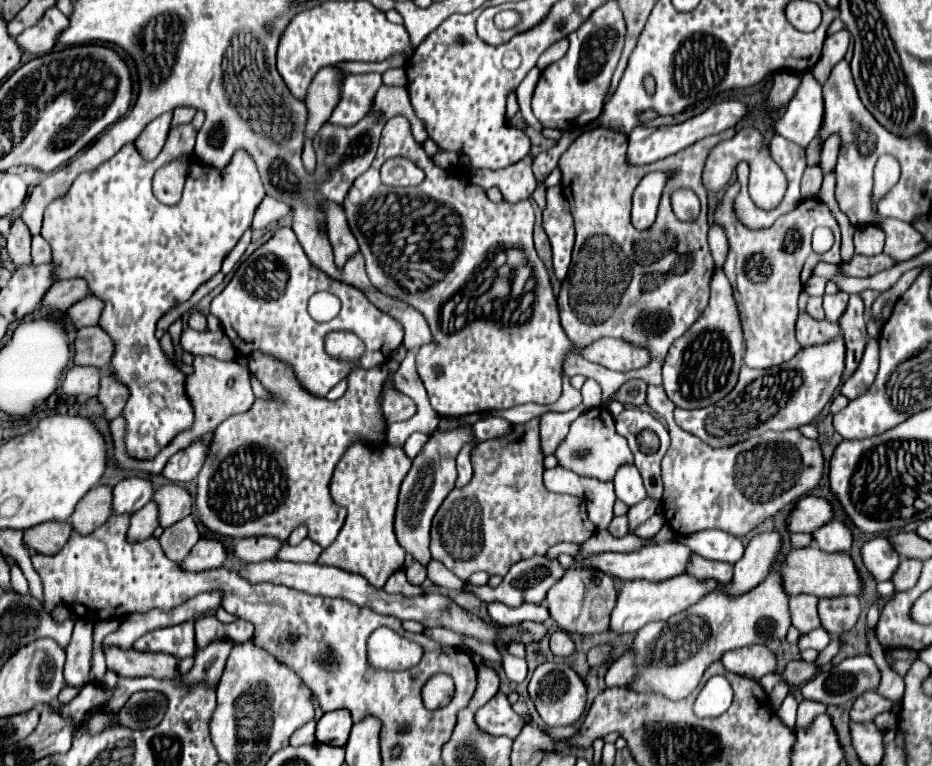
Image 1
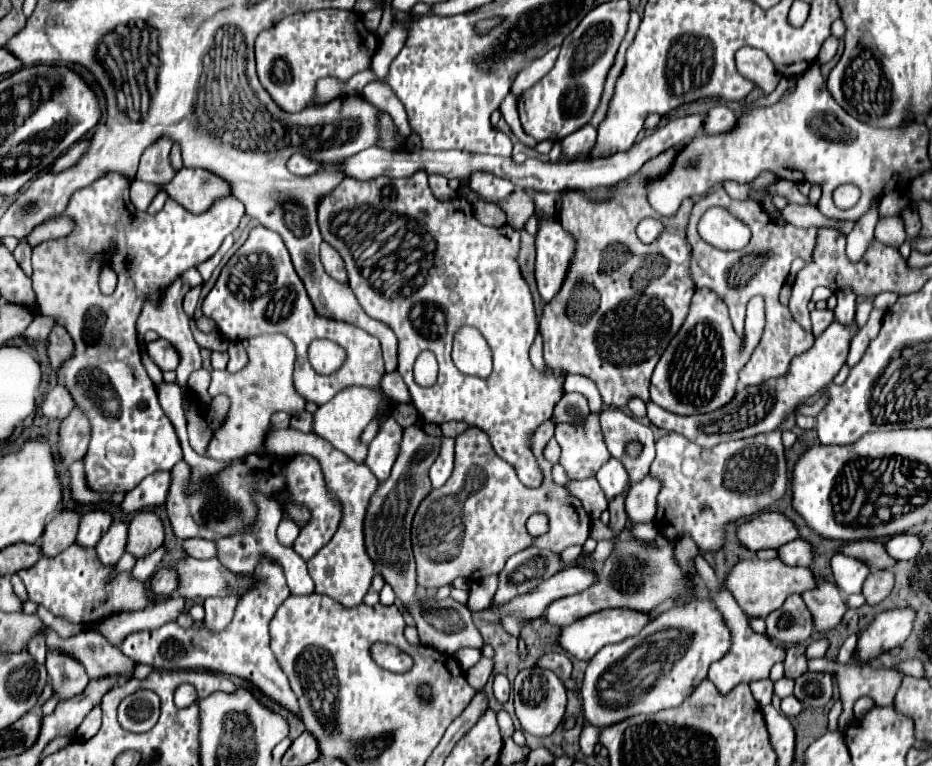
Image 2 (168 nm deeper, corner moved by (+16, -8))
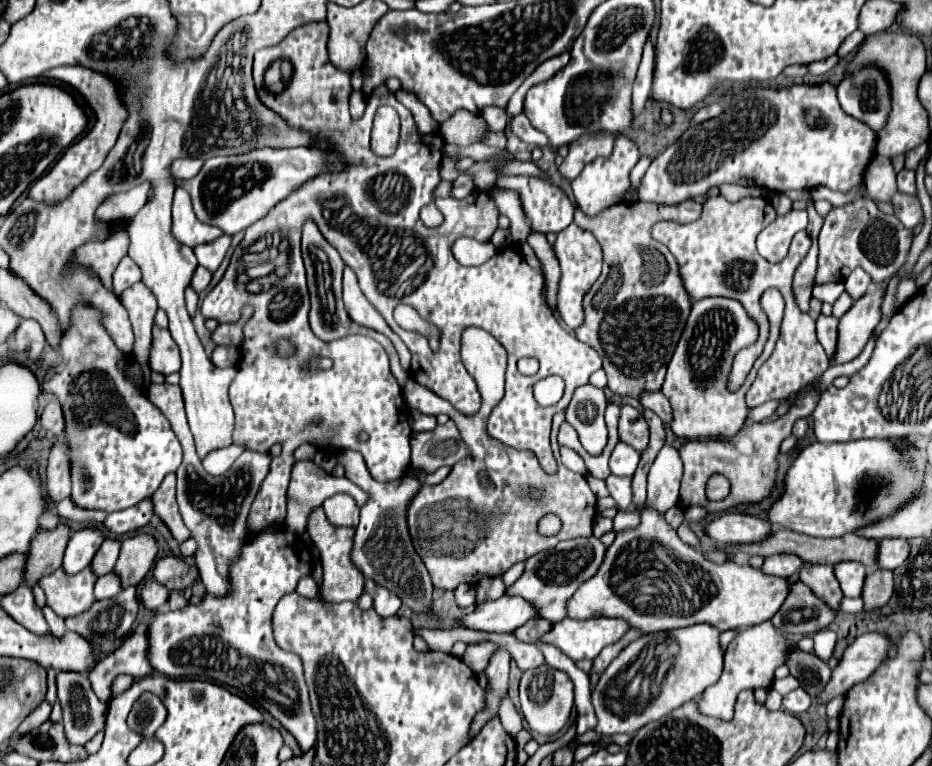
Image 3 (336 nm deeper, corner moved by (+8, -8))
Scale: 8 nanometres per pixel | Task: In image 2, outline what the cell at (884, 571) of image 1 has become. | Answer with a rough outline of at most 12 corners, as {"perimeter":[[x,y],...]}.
{"perimeter":[[844,553],[832,557],[836,585],[844,595],[862,593],[870,569]]}

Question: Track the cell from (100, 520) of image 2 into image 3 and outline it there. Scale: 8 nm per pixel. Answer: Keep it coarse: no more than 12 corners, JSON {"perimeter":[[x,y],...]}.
{"perimeter":[[94,527],[72,533],[66,545],[64,573],[88,567],[104,541]]}

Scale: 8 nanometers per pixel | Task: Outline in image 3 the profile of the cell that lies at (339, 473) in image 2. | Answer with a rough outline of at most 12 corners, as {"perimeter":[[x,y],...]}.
{"perimeter":[[322,506],[308,533],[324,569],[328,603],[358,601],[364,575],[350,561],[350,527],[328,523]]}

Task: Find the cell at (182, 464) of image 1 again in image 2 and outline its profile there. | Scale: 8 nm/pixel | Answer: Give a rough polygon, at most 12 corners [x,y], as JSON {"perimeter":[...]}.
{"perimeter":[[156,471],[126,493],[126,513],[162,505],[172,473]]}

